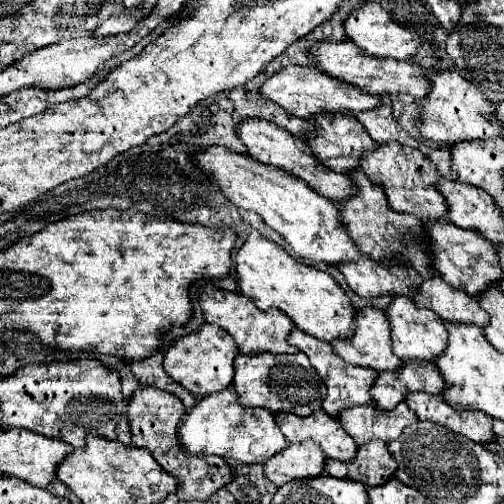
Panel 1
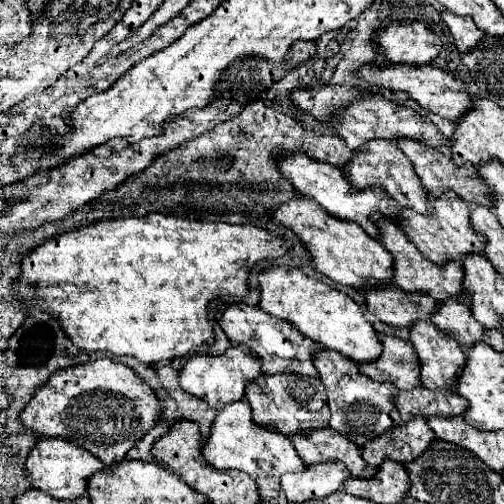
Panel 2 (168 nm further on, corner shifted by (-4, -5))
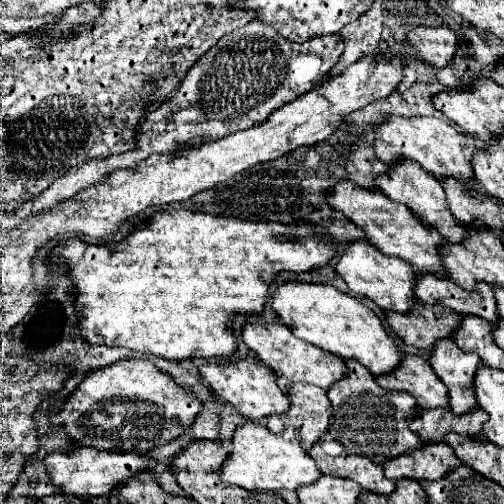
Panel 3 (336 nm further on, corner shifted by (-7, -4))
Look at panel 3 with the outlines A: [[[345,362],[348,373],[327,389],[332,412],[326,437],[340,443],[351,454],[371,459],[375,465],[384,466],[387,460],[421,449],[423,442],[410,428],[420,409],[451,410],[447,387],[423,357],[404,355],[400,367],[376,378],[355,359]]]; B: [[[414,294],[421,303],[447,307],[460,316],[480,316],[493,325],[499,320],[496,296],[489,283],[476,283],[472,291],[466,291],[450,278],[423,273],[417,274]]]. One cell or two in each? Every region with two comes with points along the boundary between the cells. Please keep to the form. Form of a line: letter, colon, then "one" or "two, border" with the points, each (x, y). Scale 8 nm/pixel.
A: two, border (375, 378), (375, 381), (385, 389), (407, 392), (420, 408)
B: one

